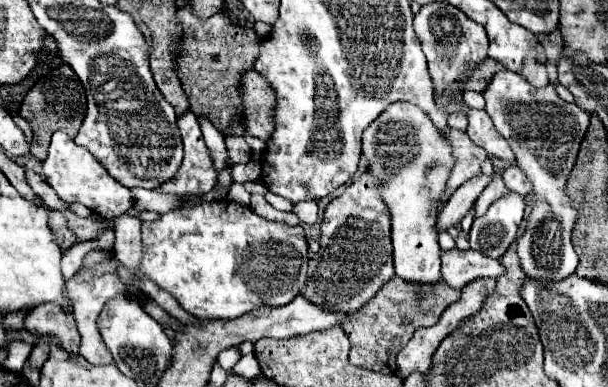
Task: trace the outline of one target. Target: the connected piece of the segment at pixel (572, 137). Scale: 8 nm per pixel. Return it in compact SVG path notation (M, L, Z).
M507 69L497 73L497 77L493 77L493 81L485 89L483 97L487 101L487 107L485 107L487 115L491 117L497 131L509 141L509 145L511 145L515 157L517 157L519 167L533 181L533 191L531 193L539 197L533 211L531 211L529 227L527 227L525 235L521 237L521 241L517 245L521 267L523 267L525 275L537 277L537 279L543 279L543 281L549 281L549 279L555 281L555 279L569 277L569 275L575 273L577 263L579 263L579 257L577 257L577 253L571 245L571 229L577 221L577 209L573 209L569 205L569 199L567 199L567 193L563 191L563 187L565 187L565 181L567 181L567 177L573 169L573 163L577 159L579 145L581 145L583 135L587 131L587 125L589 125L589 117L583 109L577 109L575 103L561 101L559 95L555 93L555 87L547 85L547 87L537 89L537 87L529 85L519 73L513 73L513 71L507 71Z

